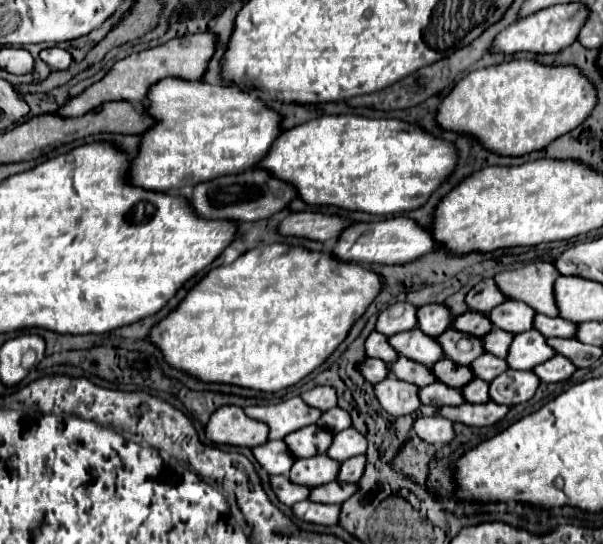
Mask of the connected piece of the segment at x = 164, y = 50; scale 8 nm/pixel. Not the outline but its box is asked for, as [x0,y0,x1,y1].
[58,33,218,117]

